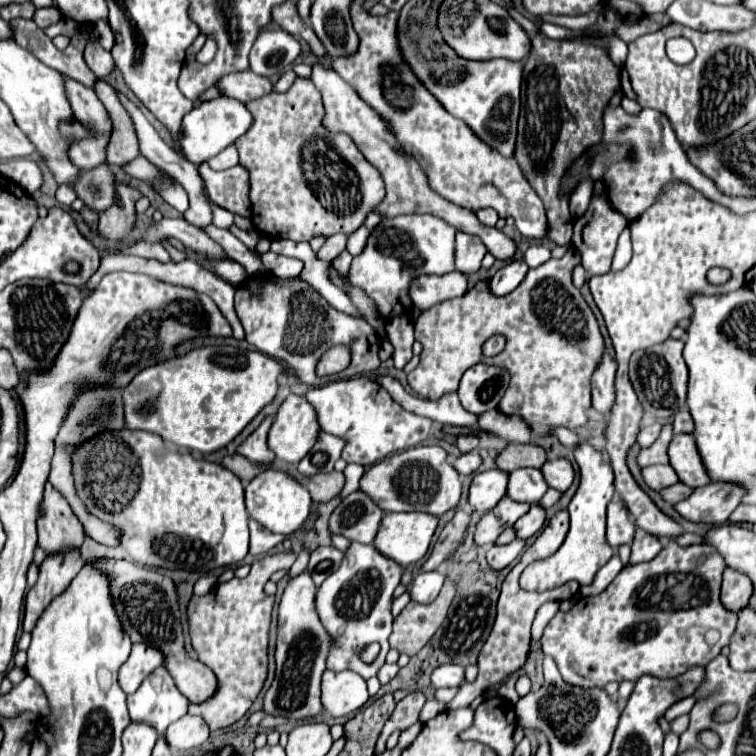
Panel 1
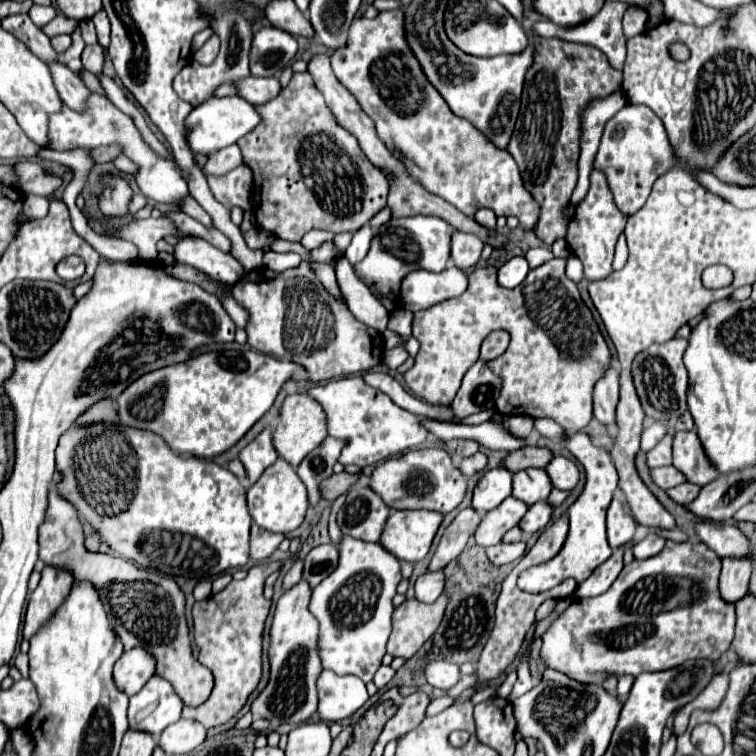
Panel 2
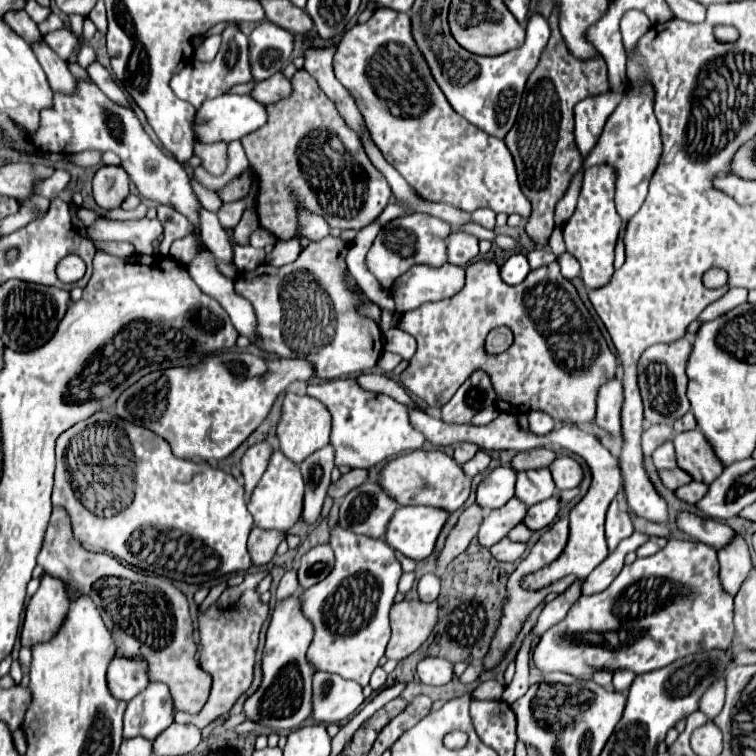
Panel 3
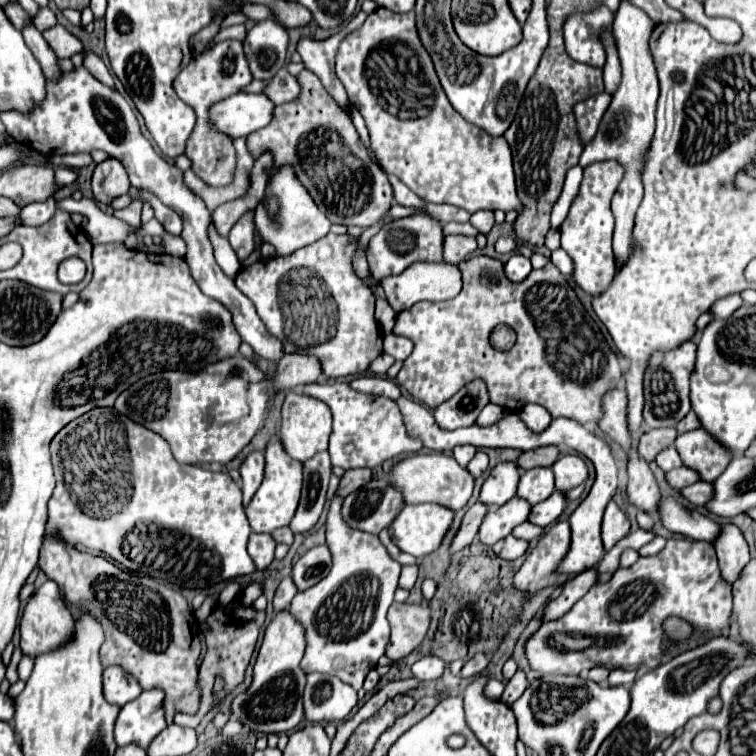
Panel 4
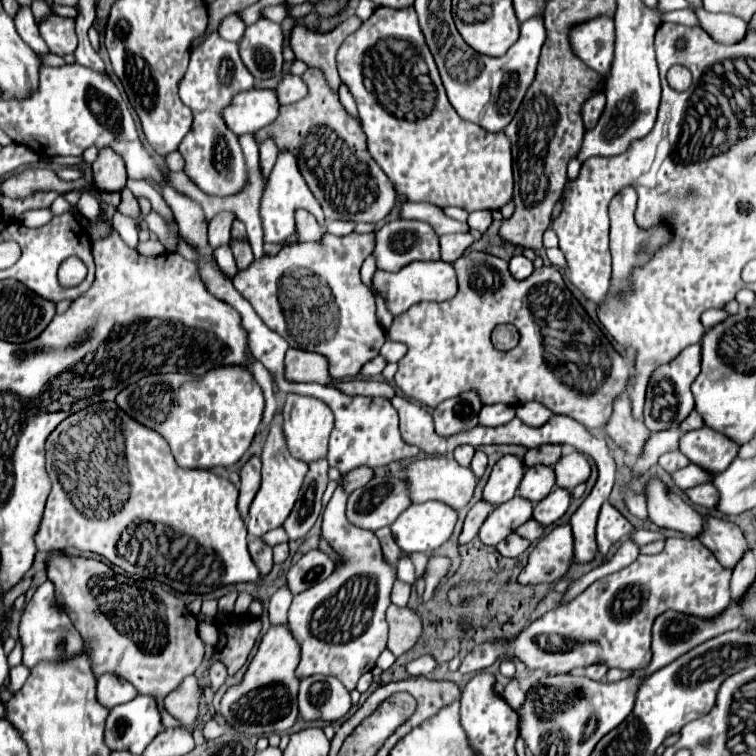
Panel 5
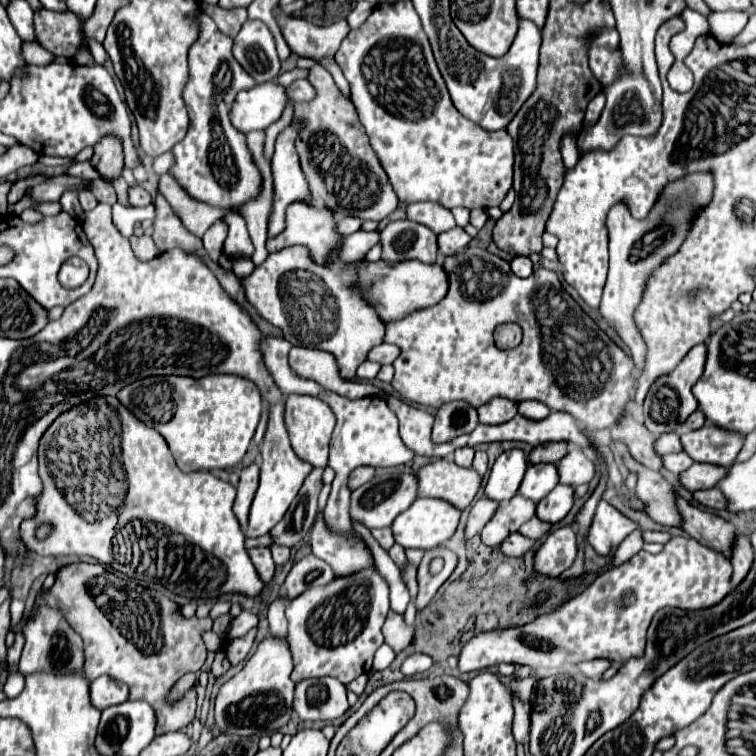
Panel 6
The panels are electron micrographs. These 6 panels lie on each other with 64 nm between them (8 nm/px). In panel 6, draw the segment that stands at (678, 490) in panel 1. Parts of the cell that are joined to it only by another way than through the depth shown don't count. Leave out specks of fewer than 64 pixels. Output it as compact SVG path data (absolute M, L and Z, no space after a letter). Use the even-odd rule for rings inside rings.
M720 488L694 492L694 498L696 498L702 506L712 508L712 510L724 510L724 508L728 508L728 500L726 500L726 496L720 492Z

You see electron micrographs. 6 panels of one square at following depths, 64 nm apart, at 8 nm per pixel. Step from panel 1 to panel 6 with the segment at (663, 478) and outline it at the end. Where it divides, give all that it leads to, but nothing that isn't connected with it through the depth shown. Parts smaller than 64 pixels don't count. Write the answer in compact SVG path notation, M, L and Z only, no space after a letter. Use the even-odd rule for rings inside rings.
M692 464L686 472L680 474L680 482L690 492L714 488L724 476L728 474L728 468L724 466L712 466L712 464Z

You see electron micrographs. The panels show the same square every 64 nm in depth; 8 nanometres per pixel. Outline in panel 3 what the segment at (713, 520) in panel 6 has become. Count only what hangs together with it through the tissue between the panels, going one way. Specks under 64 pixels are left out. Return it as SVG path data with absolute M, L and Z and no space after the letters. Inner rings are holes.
M734 534L732 540L718 550L718 560L720 560L720 580L726 592L732 596L738 592L740 584L744 582L744 576L752 568L750 552L740 534Z

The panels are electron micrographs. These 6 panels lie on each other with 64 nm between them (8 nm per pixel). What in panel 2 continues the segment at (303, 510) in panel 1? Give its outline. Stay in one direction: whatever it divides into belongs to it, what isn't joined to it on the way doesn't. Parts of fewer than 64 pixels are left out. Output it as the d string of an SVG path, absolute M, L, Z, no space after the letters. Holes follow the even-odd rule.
M278 458L272 466L268 466L264 470L260 480L248 488L248 510L250 510L252 520L260 528L270 530L270 532L288 534L302 524L304 514L308 510L306 488L304 488L304 482L300 480L300 476L296 474L296 470L286 460Z

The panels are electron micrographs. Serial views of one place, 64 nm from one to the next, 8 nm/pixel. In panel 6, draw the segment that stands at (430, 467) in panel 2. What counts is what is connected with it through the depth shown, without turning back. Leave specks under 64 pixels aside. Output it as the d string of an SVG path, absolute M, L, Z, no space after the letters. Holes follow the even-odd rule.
M438 458L416 472L418 476L418 496L444 498L456 508L464 510L474 502L482 476L474 468L460 468L454 460Z

